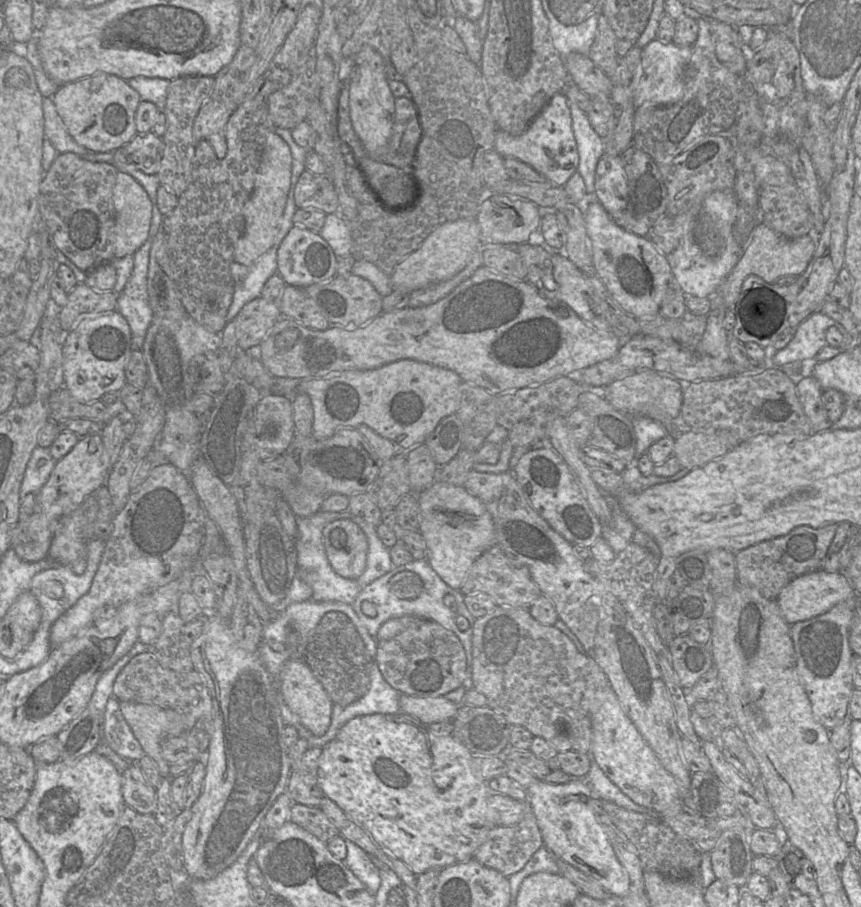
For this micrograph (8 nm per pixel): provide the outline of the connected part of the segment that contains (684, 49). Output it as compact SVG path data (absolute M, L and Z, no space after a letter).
M652 40L642 52L642 76L635 91L635 108L645 102L674 104L684 94L684 70L692 55L691 46L678 46L672 41Z

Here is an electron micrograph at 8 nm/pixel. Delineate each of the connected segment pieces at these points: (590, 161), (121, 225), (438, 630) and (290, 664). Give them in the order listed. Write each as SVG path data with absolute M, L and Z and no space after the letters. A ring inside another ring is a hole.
M567 98L571 113L572 130L577 145L579 164L577 172L582 176L586 193L595 197L595 170L604 152L604 139L591 127L588 112L582 112L579 106Z
M118 172L113 186L114 257L133 255L148 238L152 204L143 187L130 175Z
M424 620L389 640L378 642L376 662L385 681L400 694L420 698L444 696L462 686L466 653L459 638L439 623Z
M291 657L281 670L281 691L288 707L314 735L326 733L333 703L301 657Z

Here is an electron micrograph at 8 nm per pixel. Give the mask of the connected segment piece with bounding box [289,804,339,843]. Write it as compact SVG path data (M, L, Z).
M294 804L291 808L289 821L325 843L339 836L337 827L319 807Z

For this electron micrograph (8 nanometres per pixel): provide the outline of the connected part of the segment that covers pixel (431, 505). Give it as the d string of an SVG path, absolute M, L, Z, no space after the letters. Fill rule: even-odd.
M435 481L418 493L417 501L420 510L418 531L426 543L426 560L448 586L460 590L475 560L496 544L492 516L466 489L443 481Z

